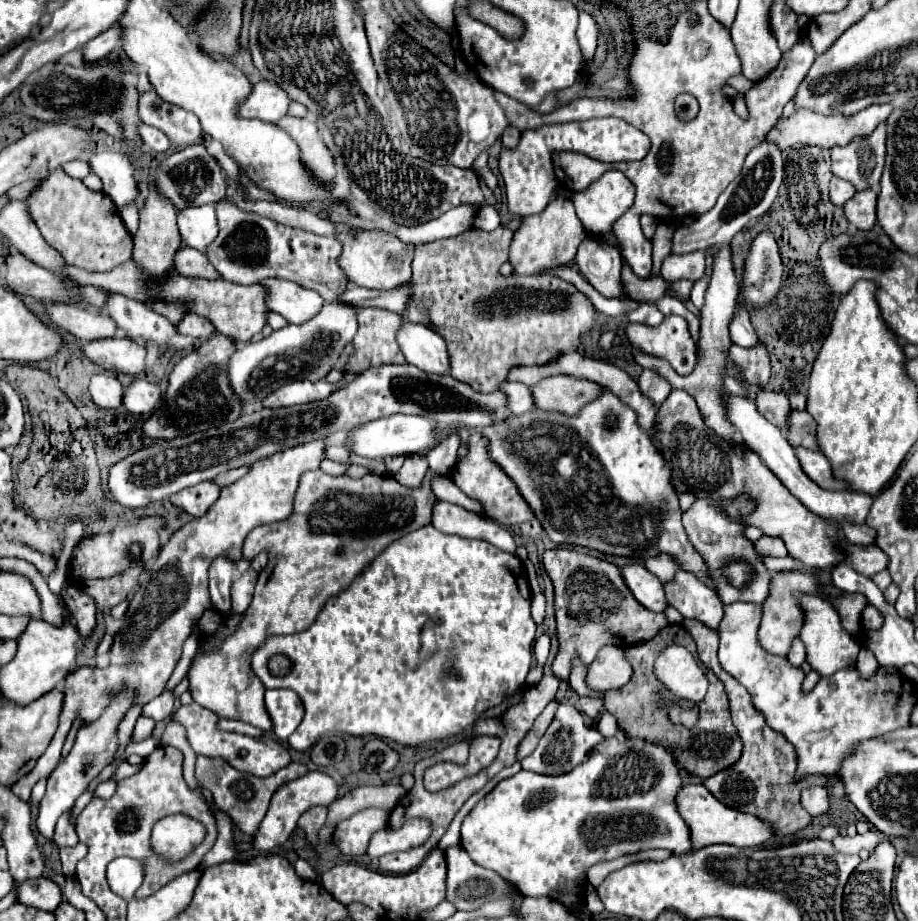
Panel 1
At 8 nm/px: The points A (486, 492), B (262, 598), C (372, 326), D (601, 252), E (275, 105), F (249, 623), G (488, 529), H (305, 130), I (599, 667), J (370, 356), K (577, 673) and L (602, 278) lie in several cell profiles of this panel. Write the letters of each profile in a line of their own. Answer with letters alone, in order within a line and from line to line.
A
B F
C J
D L
E
G
H
I
K

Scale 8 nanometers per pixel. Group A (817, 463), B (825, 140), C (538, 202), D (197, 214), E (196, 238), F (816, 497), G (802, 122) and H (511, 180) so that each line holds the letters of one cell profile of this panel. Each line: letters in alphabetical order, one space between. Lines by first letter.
A
B G
C H
D E
F

